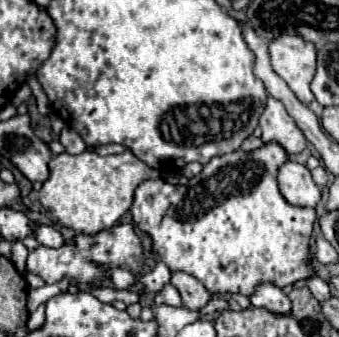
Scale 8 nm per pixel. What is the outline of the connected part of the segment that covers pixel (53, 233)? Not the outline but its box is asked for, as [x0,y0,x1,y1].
[33,222,65,248]

